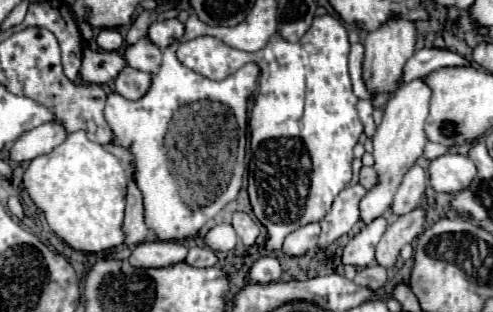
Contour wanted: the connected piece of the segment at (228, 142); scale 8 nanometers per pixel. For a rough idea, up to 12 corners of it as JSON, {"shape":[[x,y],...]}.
{"shape":[[163,50],[107,94],[145,224],[181,242],[239,194],[259,66],[215,82]]}

